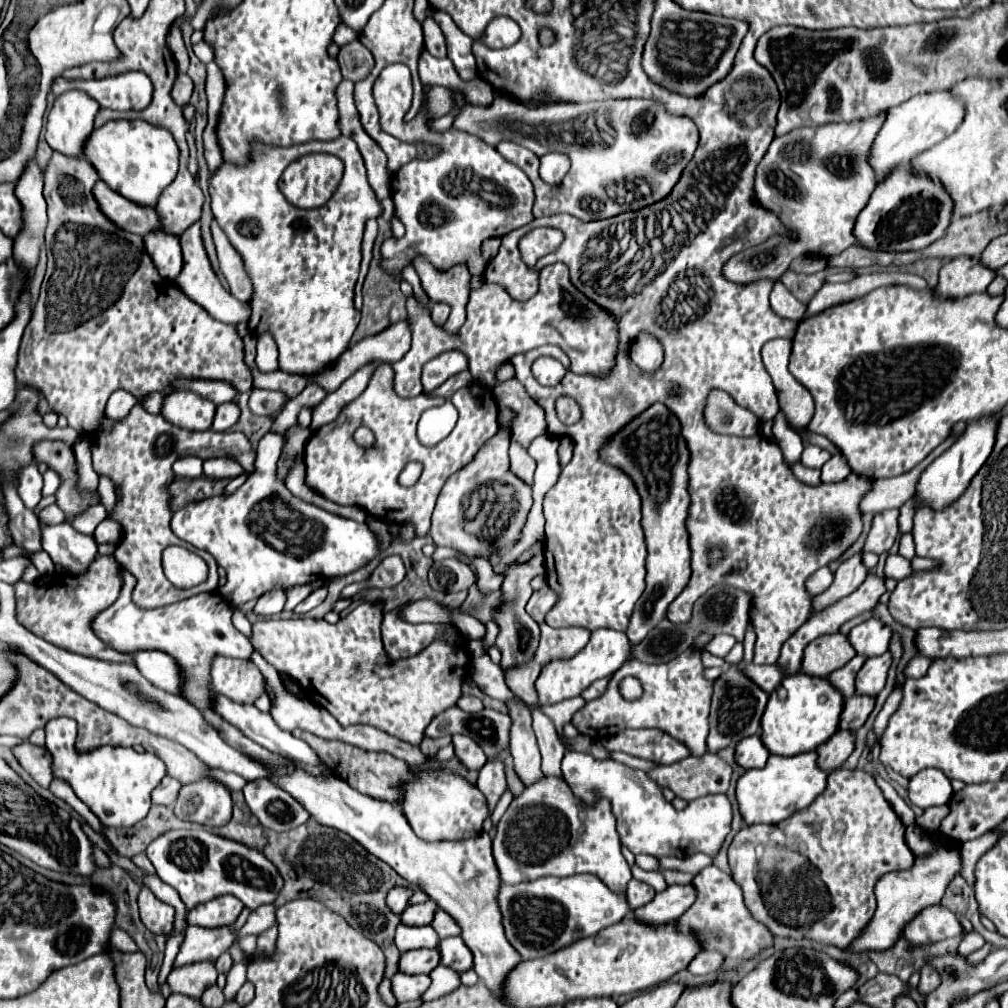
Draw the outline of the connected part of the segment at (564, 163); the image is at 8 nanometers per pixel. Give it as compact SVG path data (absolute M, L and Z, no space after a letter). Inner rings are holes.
M547 153L541 157L541 169L539 175L545 183L549 185L559 185L559 181L563 181L563 177L569 171L569 157L563 153ZM549 179L549 181L547 181ZM559 179L559 181L553 181Z

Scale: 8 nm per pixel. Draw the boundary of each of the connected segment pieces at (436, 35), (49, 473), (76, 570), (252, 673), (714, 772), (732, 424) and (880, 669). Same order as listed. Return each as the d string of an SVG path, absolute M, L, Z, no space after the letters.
M427 9L427 21L423 21L421 27L423 27L423 37L425 37L425 49L433 57L447 57L445 39L443 39L443 33L441 33L439 25L433 21L433 11L431 9Z
M47 469L47 471L43 473L43 477L45 477L43 495L55 495L57 489L61 487L61 477L59 477L59 473L53 471L53 469Z
M69 523L41 527L43 549L49 553L53 563L65 565L73 575L79 575L97 555L95 539L75 531Z
M217 657L211 665L211 677L213 677L213 689L217 693L243 705L249 705L257 697L267 693L265 677L261 675L261 671L253 661Z
M707 751L703 757L687 757L671 765L661 765L649 771L649 775L661 787L669 787L677 797L693 801L705 795L725 793L731 767L717 753Z
M713 389L713 393L707 397L707 405L705 405L705 425L719 435L747 435L747 433L757 433L759 431L759 419L749 411L743 409L741 405L735 405L735 399L729 393L723 393L719 389Z
M883 653L879 657L871 657L863 663L855 677L855 693L867 693L867 697L877 697L877 693L885 687L887 669L891 665L891 653Z

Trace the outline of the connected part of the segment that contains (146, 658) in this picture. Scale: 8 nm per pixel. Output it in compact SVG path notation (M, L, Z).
M139 651L135 657L137 669L143 677L147 677L155 687L165 689L169 693L179 693L181 675L175 661L161 651Z

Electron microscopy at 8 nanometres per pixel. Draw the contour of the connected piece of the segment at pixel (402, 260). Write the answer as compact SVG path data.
M395 63L385 67L373 85L373 97L385 132L407 143L424 143L439 148L435 157L413 159L391 179L393 203L407 233L401 239L389 237L383 241L383 273L403 281L403 269L413 265L415 257L423 257L437 269L449 269L451 265L465 261L471 275L483 275L487 261L479 255L481 241L487 237L503 237L533 219L531 207L535 195L529 177L475 135L455 129L433 133L429 131L423 113L408 123L403 122L403 115L413 97L411 75L405 65Z

